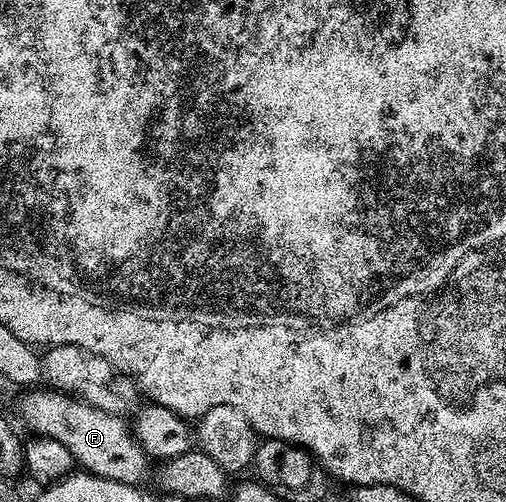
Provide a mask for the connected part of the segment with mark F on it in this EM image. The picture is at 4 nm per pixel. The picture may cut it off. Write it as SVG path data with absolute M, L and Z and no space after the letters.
M31 388L26 391L23 406L27 415L23 422L32 435L61 440L69 452L73 452L76 463L86 473L95 474L105 480L117 480L130 486L139 486L147 478L149 457L141 448L134 433L120 415L110 414L70 395L60 394L50 388Z

